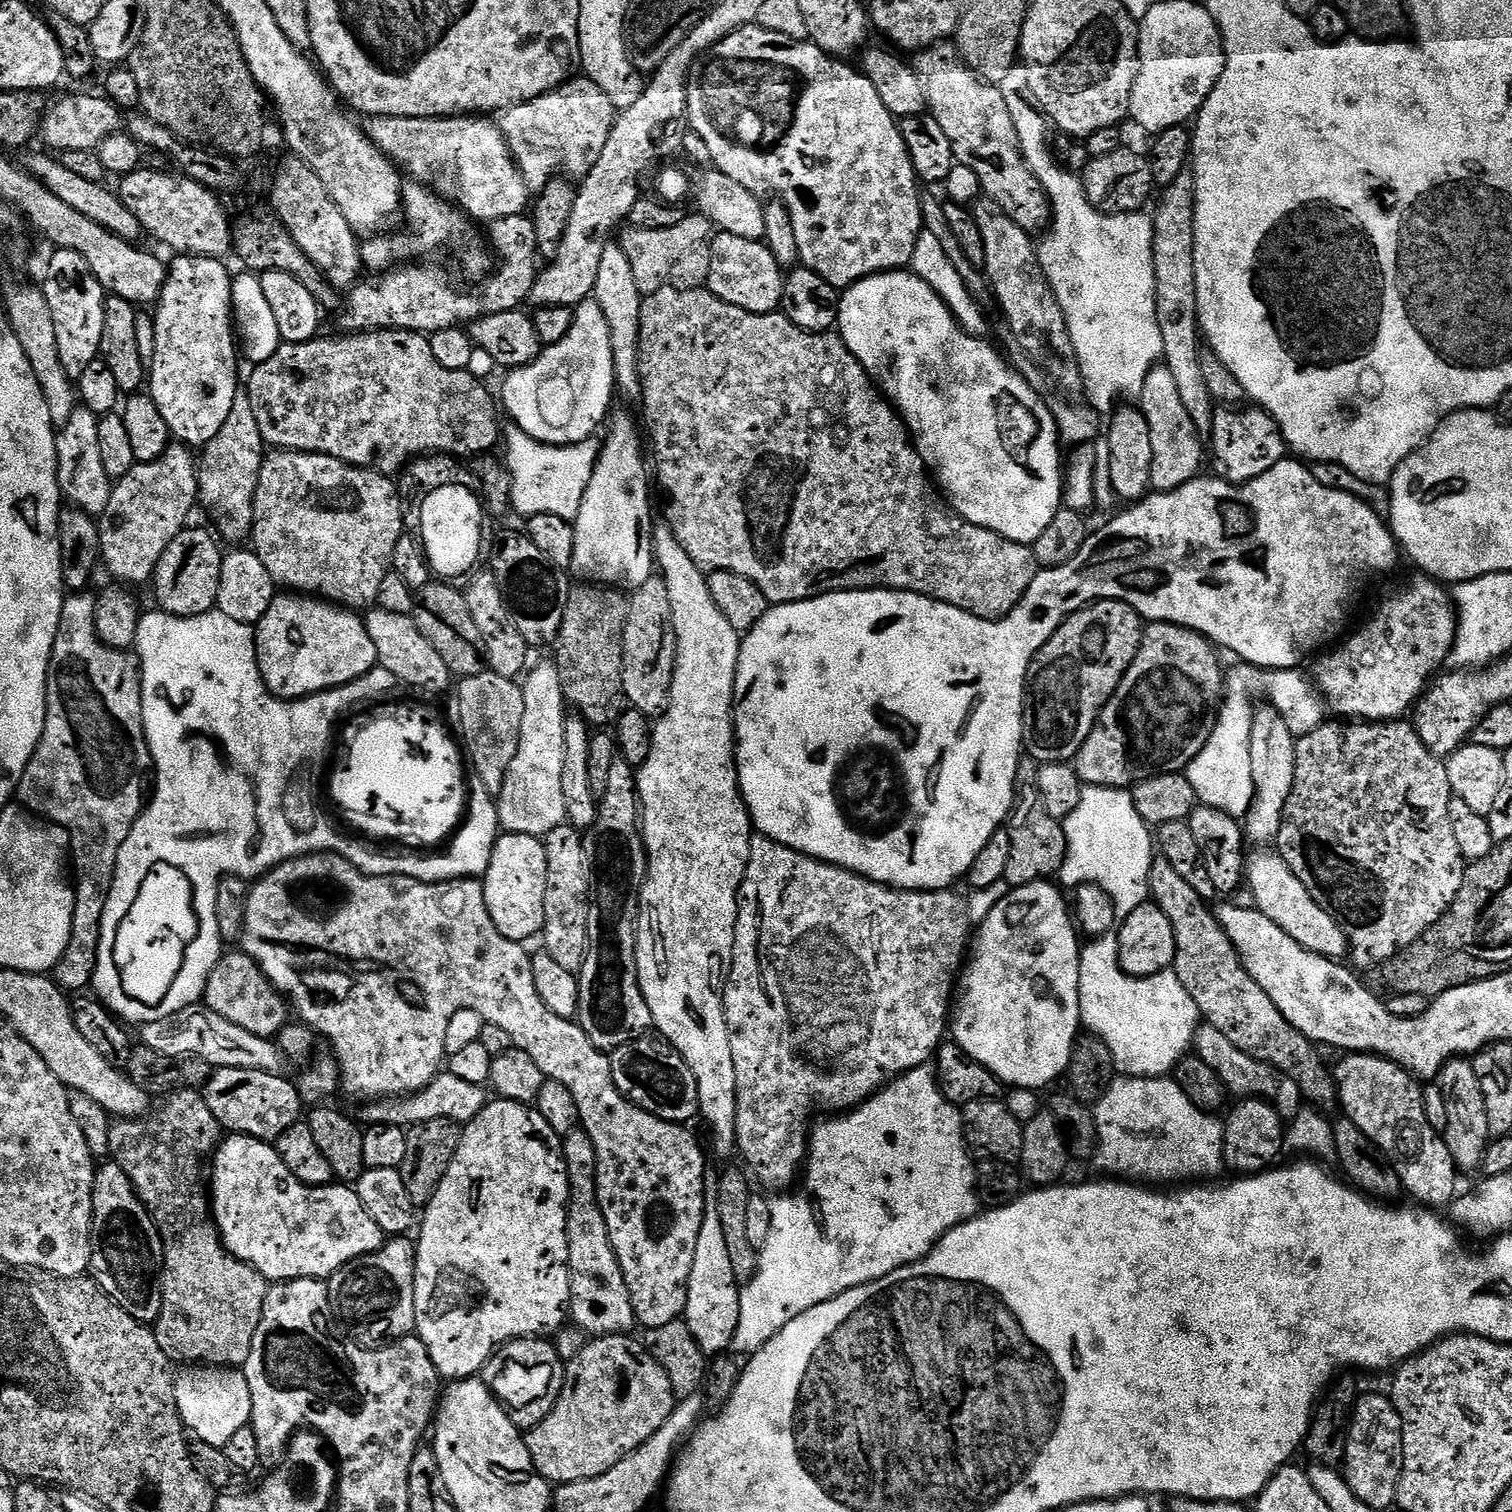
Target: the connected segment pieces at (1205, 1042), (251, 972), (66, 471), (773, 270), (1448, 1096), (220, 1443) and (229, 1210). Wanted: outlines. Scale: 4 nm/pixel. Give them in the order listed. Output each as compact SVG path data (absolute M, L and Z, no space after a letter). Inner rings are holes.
M1207 1022L1197 1025L1193 1049L1222 1080L1225 1091L1236 1098L1261 1098L1275 1105L1281 1112L1288 1114L1297 1111L1302 1104L1300 1087L1292 1078L1282 1074L1262 1061L1254 1059L1244 1051L1238 1050L1217 1027Z
M242 950L221 955L215 970L208 975L208 984L204 988L203 1003L214 1014L234 1022L250 1034L269 1038L275 1037L290 1020L290 1008L285 997L277 992L264 976L260 965Z
M77 406L70 418L57 431L56 449L58 450L58 492L69 500L73 509L87 516L99 518L110 502L114 480L107 476L102 464L101 447L98 442L98 416L90 409Z
M721 231L711 237L710 247L707 291L714 293L722 302L747 312L774 312L781 307L785 273L767 244Z
M1447 1060L1439 1074L1438 1083L1446 1102L1447 1121L1442 1135L1450 1150L1450 1158L1454 1158L1461 1173L1476 1172L1481 1167L1490 1137L1486 1122L1486 1104L1482 1098L1482 1088L1478 1086L1478 1074L1474 1074L1472 1060Z
M188 1366L181 1376L175 1377L176 1408L189 1433L201 1440L208 1448L223 1449L230 1437L243 1428L249 1427L252 1419L250 1386L243 1371L219 1366Z
M243 1134L221 1139L220 1147L211 1157L210 1207L225 1248L243 1264L257 1268L269 1282L324 1280L359 1256L377 1252L386 1239L378 1222L362 1206L355 1187L341 1182L323 1186L304 1184L290 1174L286 1162L282 1162L269 1141Z

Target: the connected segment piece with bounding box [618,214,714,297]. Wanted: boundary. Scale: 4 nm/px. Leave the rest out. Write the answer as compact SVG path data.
M701 214L685 215L682 222L669 228L663 226L625 227L618 236L620 249L630 262L630 270L634 272L634 282L641 297L646 297L659 288L665 287L666 281L672 275L674 262L686 254L686 250L694 250L697 244L703 244L713 235L714 224Z

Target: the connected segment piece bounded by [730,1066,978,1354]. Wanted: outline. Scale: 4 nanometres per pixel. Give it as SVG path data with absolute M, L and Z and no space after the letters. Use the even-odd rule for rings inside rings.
M931 1067L912 1068L902 1073L894 1080L889 1080L879 1092L869 1097L862 1104L843 1113L824 1118L817 1128L811 1129L808 1138L808 1155L802 1169L802 1179L799 1181L800 1189L797 1192L789 1191L780 1194L777 1200L771 1201L772 1213L770 1214L770 1234L767 1235L766 1244L758 1249L758 1263L752 1279L747 1281L740 1289L741 1318L738 1320L737 1332L733 1336L731 1351L751 1354L757 1352L770 1338L774 1338L798 1314L834 1298L851 1288L874 1282L894 1270L907 1264L918 1262L922 1257L932 1251L933 1246L951 1228L971 1220L978 1212L978 1197L976 1195L977 1165L970 1155L970 1149L964 1138L964 1118L961 1109L951 1104L940 1092L940 1085L936 1073Z

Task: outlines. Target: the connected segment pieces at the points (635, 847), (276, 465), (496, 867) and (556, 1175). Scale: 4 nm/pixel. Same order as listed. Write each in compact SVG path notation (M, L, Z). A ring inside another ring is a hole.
M623 758L617 759L614 766L610 766L610 782L606 782L606 790L599 797L598 807L596 810L596 821L591 828L587 829L584 836L584 849L586 850L586 858L588 865L592 871L592 886L594 889L594 908L598 913L598 920L604 925L600 928L600 944L593 943L589 947L587 956L584 957L584 967L578 973L580 982L580 1010L578 1013L578 1023L583 1028L584 1033L590 1038L590 1042L601 1050L611 1050L628 1044L637 1036L643 1036L653 1027L652 1015L650 1014L650 1006L646 1006L646 998L640 989L638 982L638 970L636 969L636 922L638 918L638 906L640 905L640 888L644 885L644 877L648 875L648 851L644 849L644 838L642 835L642 809L636 791L636 777L638 775L637 769L626 763Z
M273 451L265 455L264 465L258 474L258 486L254 498L254 518L252 519L251 547L256 556L262 558L262 566L270 570L272 579L277 585L286 587L296 594L307 594L312 598L319 598L325 602L331 602L337 606L343 606L348 610L368 610L376 604L378 590L382 590L382 578L386 578L392 571L392 559L394 558L394 546L398 546L401 536L405 535L404 509L400 506L398 488L389 477L374 472L371 468L355 468L352 464L342 462L338 458L323 456L317 452L285 452Z
M501 833L491 852L490 865L483 874L482 886L487 909L503 937L524 944L543 931L548 882L549 866L543 839L534 835Z
M493 1099L485 1104L469 1124L463 1125L460 1133L460 1145L442 1178L442 1182L434 1190L423 1209L424 1221L419 1221L420 1240L416 1246L416 1277L414 1278L414 1310L416 1311L415 1335L426 1346L430 1358L436 1367L436 1373L445 1381L467 1380L483 1373L484 1365L496 1351L497 1347L509 1340L524 1340L528 1336L548 1338L561 1331L566 1309L571 1298L570 1274L568 1273L567 1252L567 1210L568 1210L568 1178L567 1164L561 1148L561 1137L556 1135L542 1118L538 1110L529 1105L519 1104L513 1100Z

